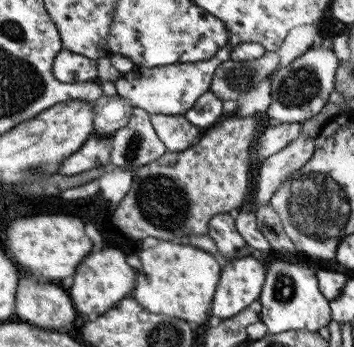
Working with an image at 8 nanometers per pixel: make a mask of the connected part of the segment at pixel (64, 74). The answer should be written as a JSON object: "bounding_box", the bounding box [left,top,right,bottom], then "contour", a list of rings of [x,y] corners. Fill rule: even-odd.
{"bounding_box":[52,49,99,82],"contour":[[[61,49],[56,55],[52,62],[52,73],[59,82],[99,81],[95,60],[67,49]]]}

